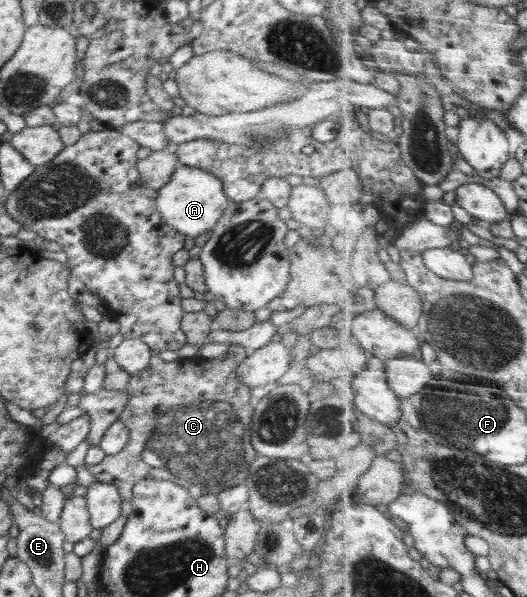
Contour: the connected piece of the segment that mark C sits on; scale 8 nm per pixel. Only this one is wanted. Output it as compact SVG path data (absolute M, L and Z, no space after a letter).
M235 345L229 346L226 356L219 360L207 360L196 354L194 357L179 358L173 362L167 362L159 356L152 356L149 366L145 370L131 375L125 388L126 394L129 394L129 402L127 402L125 410L121 412L121 416L118 419L128 428L130 435L127 444L117 454L105 455L105 458L99 464L86 465L87 470L95 476L97 481L112 484L118 488L121 495L121 515L128 517L133 511L132 488L136 482L143 478L151 477L169 480L187 489L188 493L195 498L203 495L218 494L219 491L227 490L229 487L234 487L244 482L247 478L248 466L251 466L252 460L257 455L256 450L251 446L251 421L253 414L255 414L255 405L259 402L259 400L251 396L250 386L239 382L236 377L237 367L246 356L247 351L244 350L244 347Z

